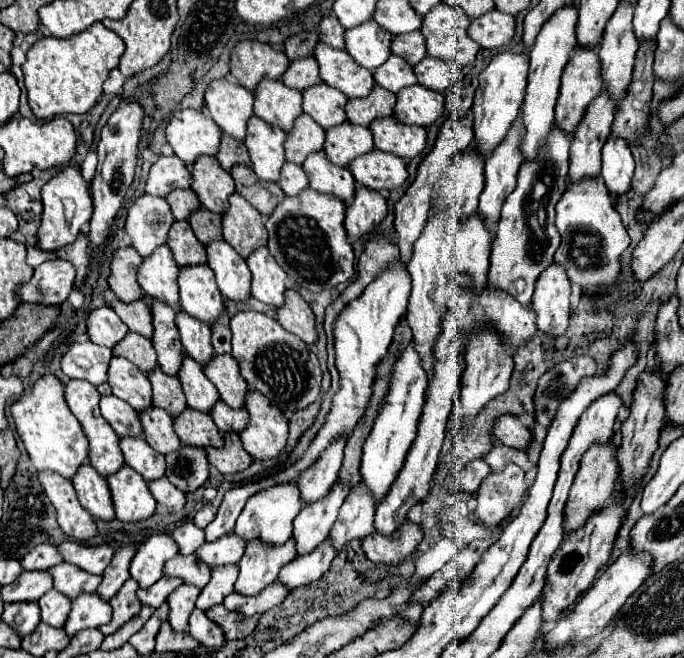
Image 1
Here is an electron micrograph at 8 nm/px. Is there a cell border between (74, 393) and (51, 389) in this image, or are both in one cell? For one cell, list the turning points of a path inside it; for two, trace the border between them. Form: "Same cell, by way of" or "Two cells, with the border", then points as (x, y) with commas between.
Two cells, with the border (64, 385), (65, 402), (72, 415), (78, 420), (81, 430), (83, 430), (83, 434), (88, 440), (88, 463)

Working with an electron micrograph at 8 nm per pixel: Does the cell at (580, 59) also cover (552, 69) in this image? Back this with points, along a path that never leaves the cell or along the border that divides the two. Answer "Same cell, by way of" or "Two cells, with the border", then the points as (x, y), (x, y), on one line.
Two cells, with the border (554, 125), (555, 104), (559, 97), (561, 76), (571, 54), (578, 47)

